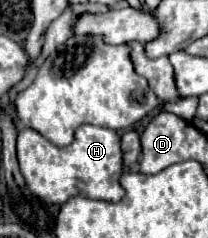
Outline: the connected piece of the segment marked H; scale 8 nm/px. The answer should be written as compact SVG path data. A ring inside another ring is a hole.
M84 123L76 129L74 141L68 147L60 149L46 137L42 137L36 129L22 127L18 131L16 149L18 149L20 171L26 179L28 189L48 205L62 205L76 195L84 195L88 199L114 201L114 203L124 197L124 189L120 187L120 175L122 175L120 137L112 129Z

